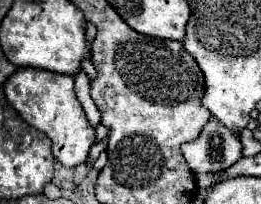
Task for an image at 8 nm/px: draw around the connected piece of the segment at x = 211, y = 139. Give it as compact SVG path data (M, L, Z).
M210 120L198 140L182 144L182 154L194 174L206 176L224 172L244 156L240 140L218 120Z

